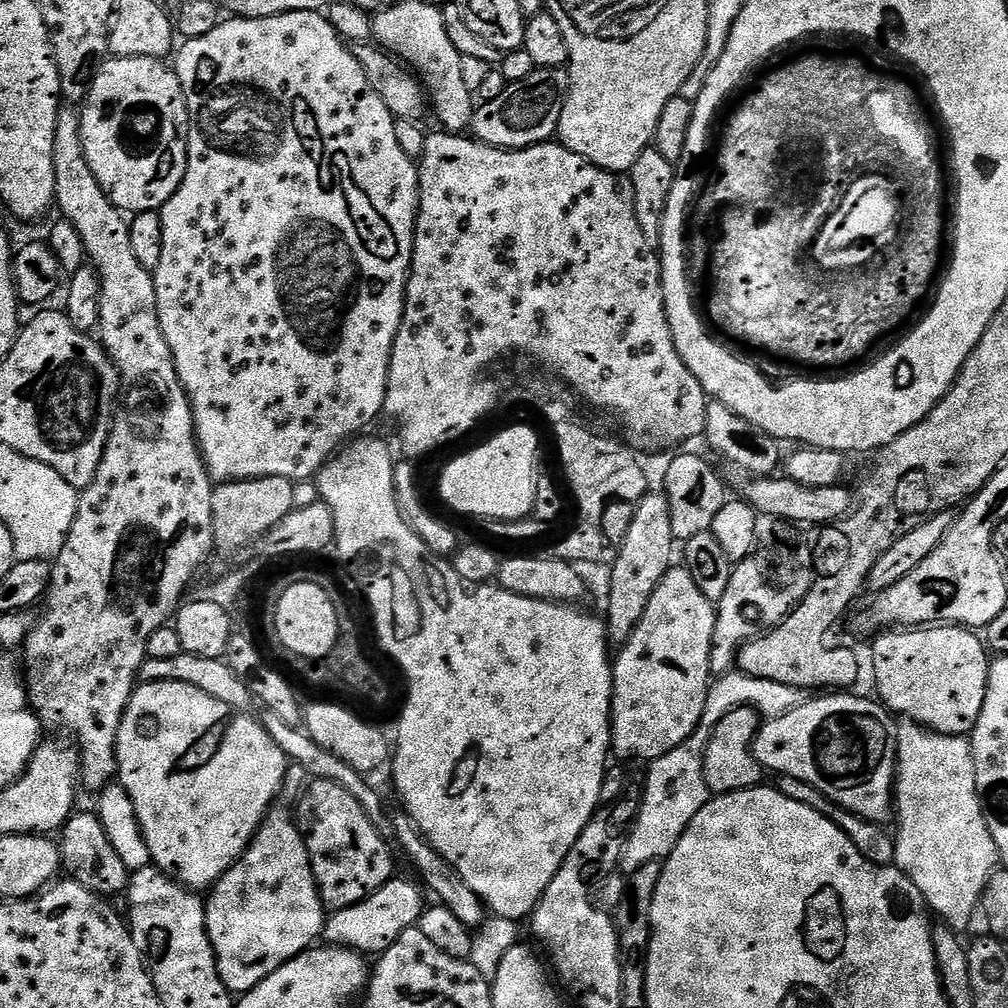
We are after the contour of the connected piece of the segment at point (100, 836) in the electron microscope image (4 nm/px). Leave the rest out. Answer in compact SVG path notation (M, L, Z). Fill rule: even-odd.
M91 811L80 812L68 817L64 827L59 829L58 843L62 868L71 879L78 881L86 890L98 893L105 898L116 898L128 886L130 875L126 862L118 858L114 846L110 846L110 838L106 838L106 830L102 830L100 817Z

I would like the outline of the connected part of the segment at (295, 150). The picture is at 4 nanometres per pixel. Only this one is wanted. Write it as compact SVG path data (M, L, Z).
M287 12L257 20L231 19L225 19L217 28L210 30L210 34L202 34L202 38L184 40L181 43L180 53L178 53L179 48L175 53L175 56L177 55L176 61L174 61L176 77L180 80L188 107L188 165L179 190L165 202L163 208L159 209L162 218L162 258L152 277L158 298L158 318L162 326L162 334L170 346L172 364L176 367L181 386L186 390L188 401L192 403L192 413L196 423L196 440L200 443L204 464L213 481L227 482L229 480L253 480L259 476L281 476L293 482L308 482L329 460L333 459L334 453L341 445L351 441L357 434L363 433L360 431L376 415L381 415L384 412L392 347L404 317L408 271L412 265L412 251L416 241L416 212L420 208L420 173L414 161L402 151L402 146L398 146L398 137L394 134L397 117L392 115L386 102L382 102L382 98L378 98L374 86L370 86L370 82L358 62L355 51L349 47L343 36L336 32L335 26L331 24L327 15L320 12Z

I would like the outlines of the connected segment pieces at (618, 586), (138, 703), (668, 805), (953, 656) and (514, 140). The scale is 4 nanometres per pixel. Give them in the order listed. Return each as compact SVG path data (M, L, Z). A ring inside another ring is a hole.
M652 490L643 496L635 505L632 521L624 532L624 540L619 541L620 553L610 565L612 577L608 580L608 639L613 645L623 646L642 622L642 614L646 614L646 606L650 606L650 594L662 582L662 578L673 567L672 523L670 522L670 506L668 497L663 491Z
M150 682L140 684L135 689L130 698L130 702L124 711L124 717L118 730L116 739L116 771L118 773L118 783L124 787L130 802L134 806L134 814L140 823L140 829L144 835L144 841L148 847L148 854L151 863L159 868L178 883L193 890L211 889L221 878L233 868L242 858L242 854L250 846L250 842L256 836L256 831L260 829L260 824L268 814L268 809L273 807L272 800L277 795L281 795L284 787L284 775L288 773L290 761L284 752L270 738L270 734L265 730L255 715L235 712L226 702L218 702L210 694L198 690L198 686L190 686L186 682Z
M739 670L727 672L726 675L711 681L706 710L702 714L700 724L670 754L662 754L662 758L651 761L647 765L648 781L642 787L640 811L628 834L628 843L624 846L622 868L628 874L637 872L651 860L666 858L678 846L682 834L694 822L694 814L702 810L710 799L710 793L704 777L704 751L714 734L716 727L726 714L735 708L755 708L765 717L781 716L794 710L806 699L805 693L794 686L786 686L777 680L767 680L759 674L749 674Z
M959 626L881 631L872 644L879 703L897 717L913 720L932 732L967 737L982 714L990 663L985 641L976 636L975 631Z
M536 68L522 82L514 82L498 94L498 98L485 100L473 111L470 132L481 144L489 144L495 148L529 148L535 144L549 143L557 135L562 118L564 99L568 97L568 69Z

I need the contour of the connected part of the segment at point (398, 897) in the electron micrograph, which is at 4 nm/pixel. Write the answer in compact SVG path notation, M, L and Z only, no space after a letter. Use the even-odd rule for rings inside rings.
M393 878L362 902L349 908L335 909L324 921L323 939L332 946L354 948L368 958L379 957L381 952L390 950L406 930L419 925L426 907L425 889L415 879L412 880Z

